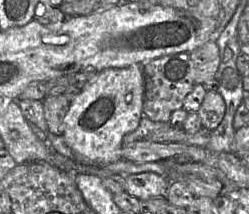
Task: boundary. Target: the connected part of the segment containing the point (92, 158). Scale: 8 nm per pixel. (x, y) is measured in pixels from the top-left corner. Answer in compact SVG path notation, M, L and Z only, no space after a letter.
M133 64L120 69L109 68L97 73L95 79L70 103L62 135L82 164L104 166L122 158L123 138L138 128L143 116L144 96L143 64Z

